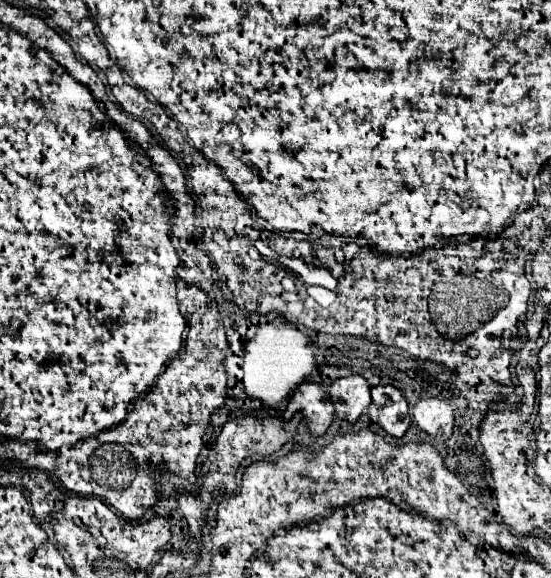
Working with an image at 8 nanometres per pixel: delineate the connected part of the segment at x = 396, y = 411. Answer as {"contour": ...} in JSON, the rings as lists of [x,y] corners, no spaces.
{"contour":[[[393,385],[373,387],[371,397],[373,397],[369,405],[371,421],[379,423],[389,435],[401,437],[411,423],[407,397],[401,393],[401,389]]]}

